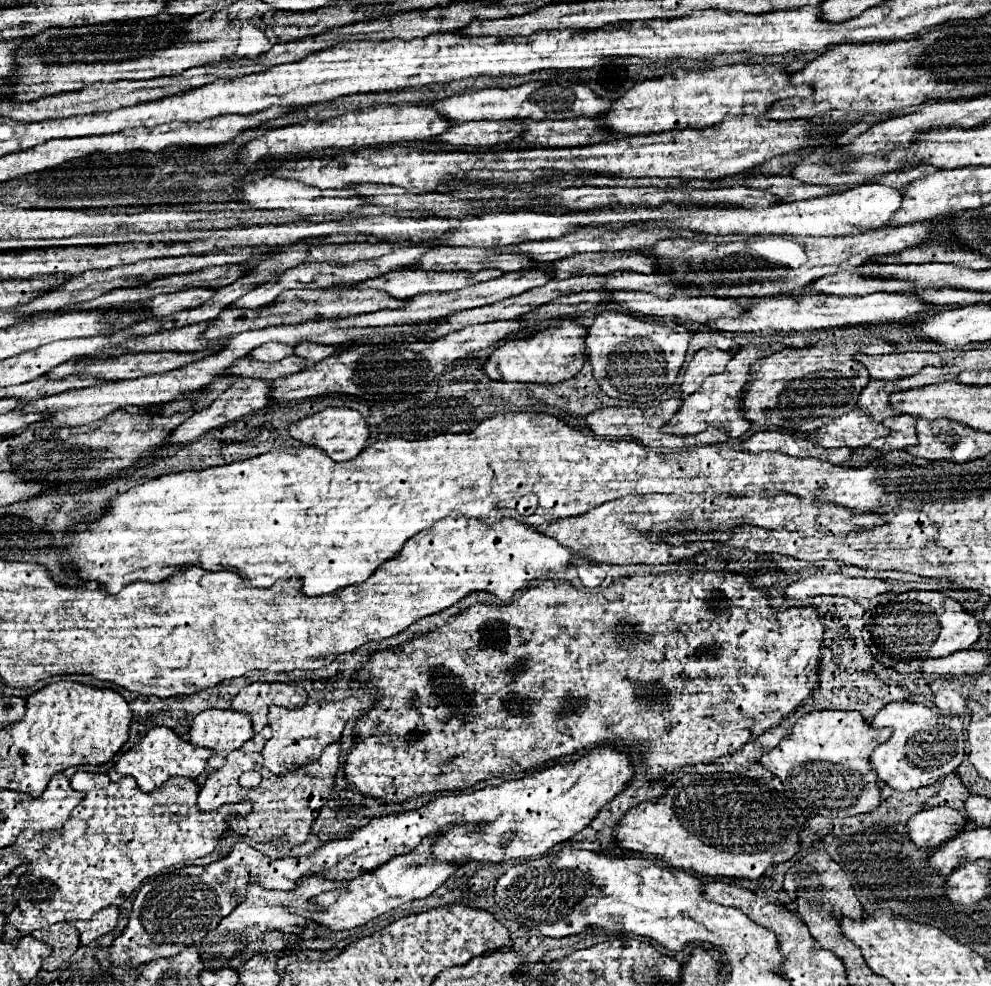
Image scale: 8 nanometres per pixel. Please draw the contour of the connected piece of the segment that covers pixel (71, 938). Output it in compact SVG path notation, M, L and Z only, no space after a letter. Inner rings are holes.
M58 922L52 926L40 928L32 932L32 936L52 946L52 954L44 960L42 970L58 970L66 960L72 958L72 954L80 946L80 932L68 922Z

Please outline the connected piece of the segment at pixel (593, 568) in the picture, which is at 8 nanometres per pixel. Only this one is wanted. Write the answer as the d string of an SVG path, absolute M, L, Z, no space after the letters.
M580 564L578 576L584 588L598 588L602 586L602 580L606 578L606 568L600 564Z

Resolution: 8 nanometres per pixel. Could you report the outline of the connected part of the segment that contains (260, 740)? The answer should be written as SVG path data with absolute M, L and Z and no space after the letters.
M254 734L254 736L242 746L242 750L244 750L244 752L262 752L264 744L266 744L266 738L264 738L262 734Z

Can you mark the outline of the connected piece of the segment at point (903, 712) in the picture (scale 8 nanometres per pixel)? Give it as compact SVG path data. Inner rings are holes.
M918 702L886 704L872 720L872 726L890 726L892 736L872 754L878 778L894 790L914 790L942 780L964 760L964 726L960 716L944 716Z

